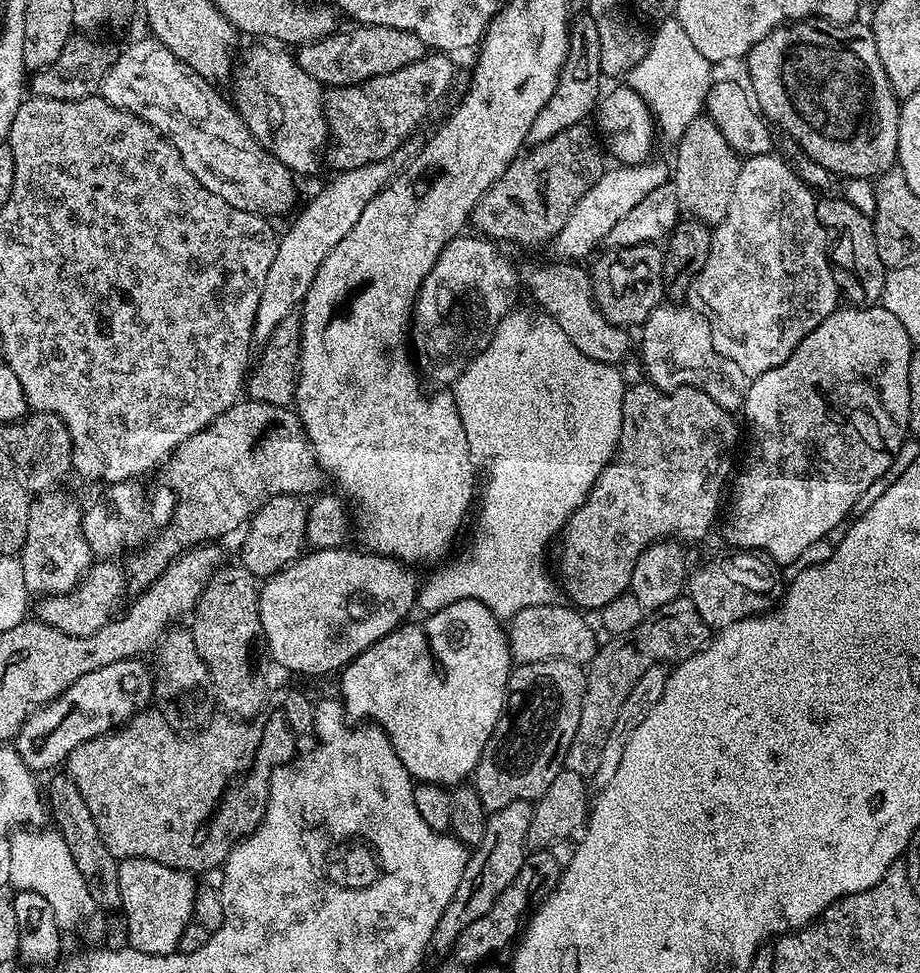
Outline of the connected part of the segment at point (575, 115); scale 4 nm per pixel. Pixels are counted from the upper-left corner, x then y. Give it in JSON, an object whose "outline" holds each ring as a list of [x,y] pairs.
{"outline":[[[580,14],[580,16],[571,21],[570,35],[568,38],[568,54],[566,62],[560,66],[560,77],[550,94],[550,100],[542,106],[542,110],[536,112],[534,124],[528,128],[527,143],[535,146],[554,138],[554,134],[562,134],[562,130],[570,130],[570,126],[585,123],[597,111],[597,105],[601,101],[602,89],[600,82],[602,75],[599,68],[599,40],[598,26],[595,24],[595,18],[592,14]]]}

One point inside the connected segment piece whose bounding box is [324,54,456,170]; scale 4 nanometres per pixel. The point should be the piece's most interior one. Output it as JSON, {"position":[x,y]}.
{"position":[367,122]}

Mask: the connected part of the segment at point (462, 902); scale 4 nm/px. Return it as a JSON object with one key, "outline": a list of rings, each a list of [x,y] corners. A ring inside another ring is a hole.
{"outline":[[[527,800],[510,802],[510,806],[502,806],[502,810],[491,813],[486,819],[486,830],[482,834],[482,842],[474,845],[474,851],[468,857],[468,865],[462,874],[462,882],[458,882],[458,890],[454,890],[454,898],[442,910],[442,918],[438,918],[438,926],[432,935],[431,947],[437,948],[440,954],[447,954],[456,946],[456,939],[470,926],[470,922],[478,922],[494,906],[494,902],[514,882],[518,870],[522,870],[526,849],[529,847],[527,830],[530,829],[533,805]]]}

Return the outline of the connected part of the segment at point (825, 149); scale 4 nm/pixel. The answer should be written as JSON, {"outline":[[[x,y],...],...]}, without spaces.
{"outline":[[[809,18],[781,24],[755,44],[746,57],[750,92],[760,116],[769,125],[780,127],[803,155],[840,178],[876,178],[897,167],[901,101],[894,94],[886,70],[882,70],[871,27],[860,23],[835,24]]]}

